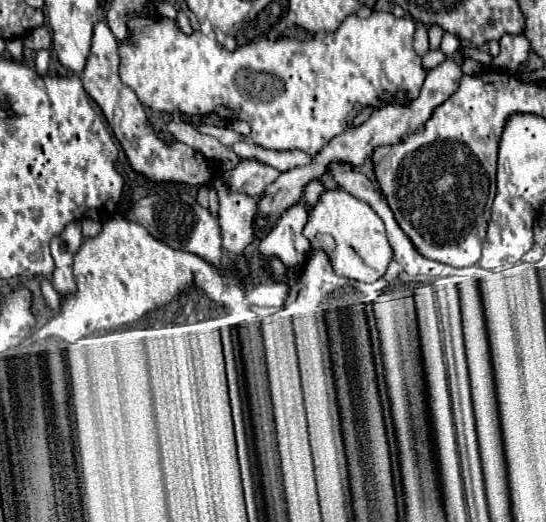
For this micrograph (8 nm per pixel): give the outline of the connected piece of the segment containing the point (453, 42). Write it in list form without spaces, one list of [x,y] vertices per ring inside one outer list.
[[[444,34],[442,42],[440,42],[440,50],[446,56],[454,56],[454,52],[460,50],[460,40],[456,40],[456,36],[452,36],[452,34]]]

